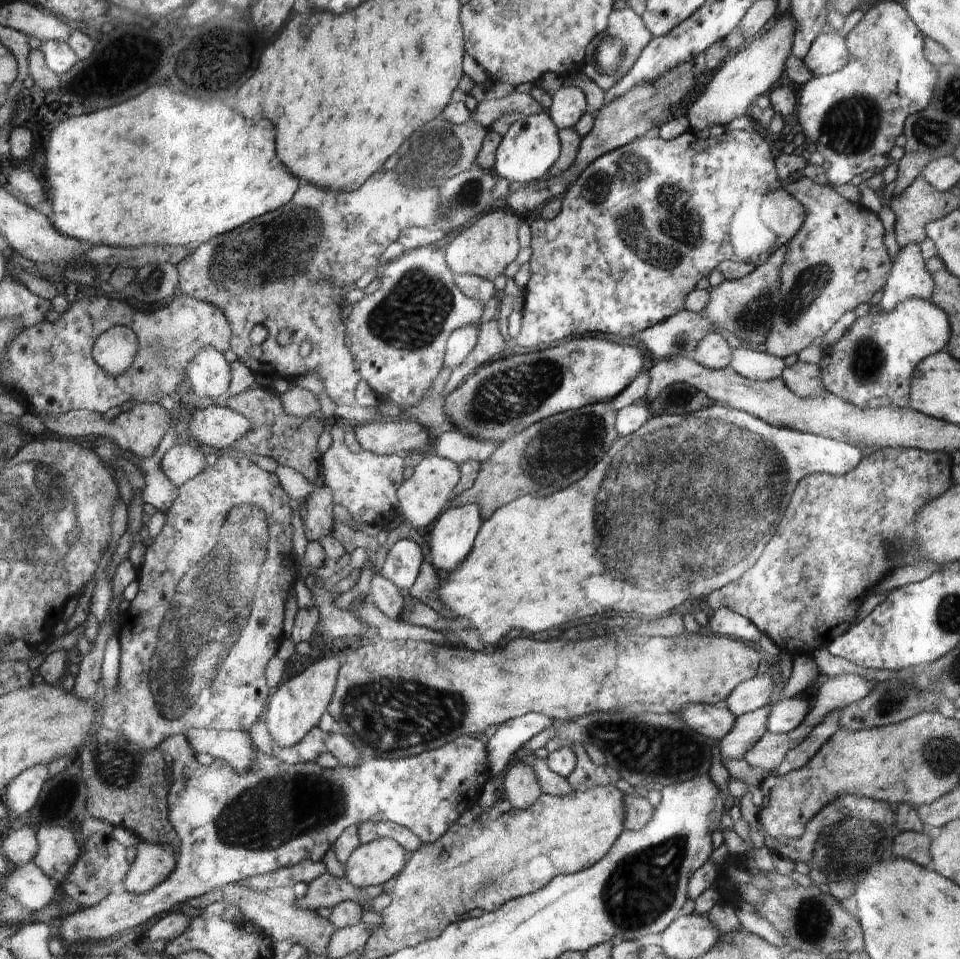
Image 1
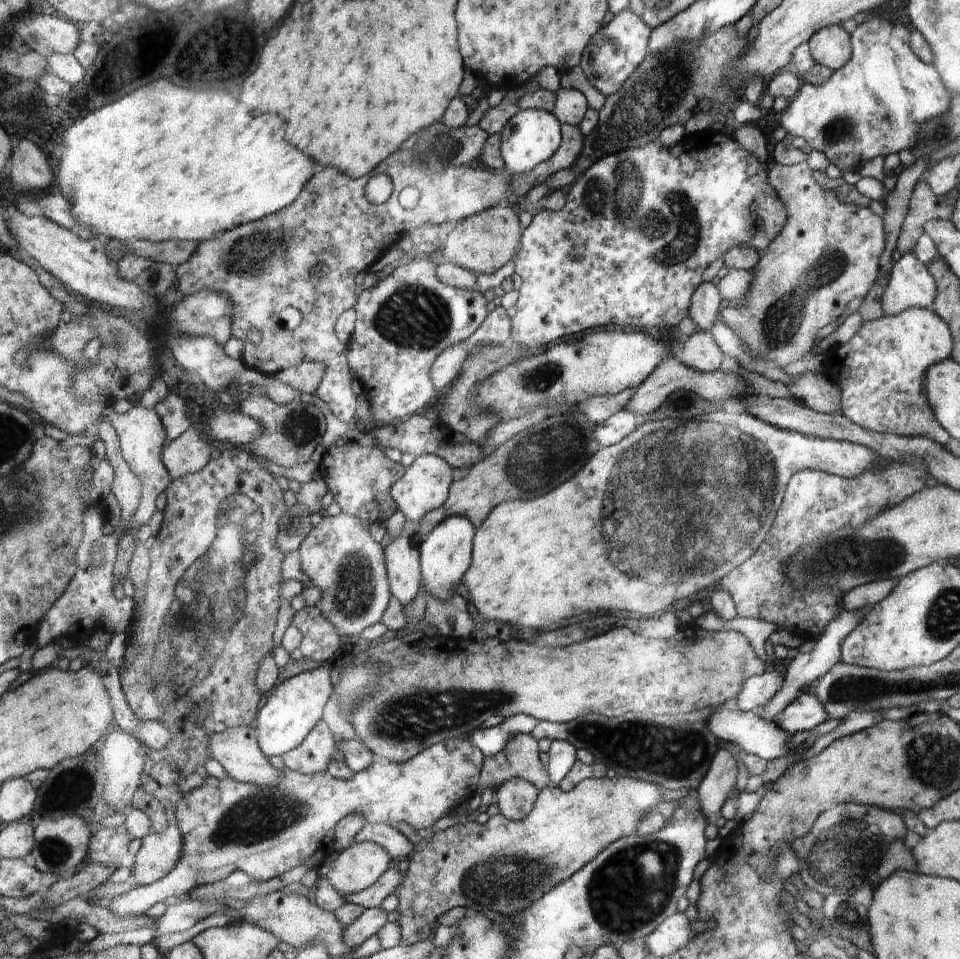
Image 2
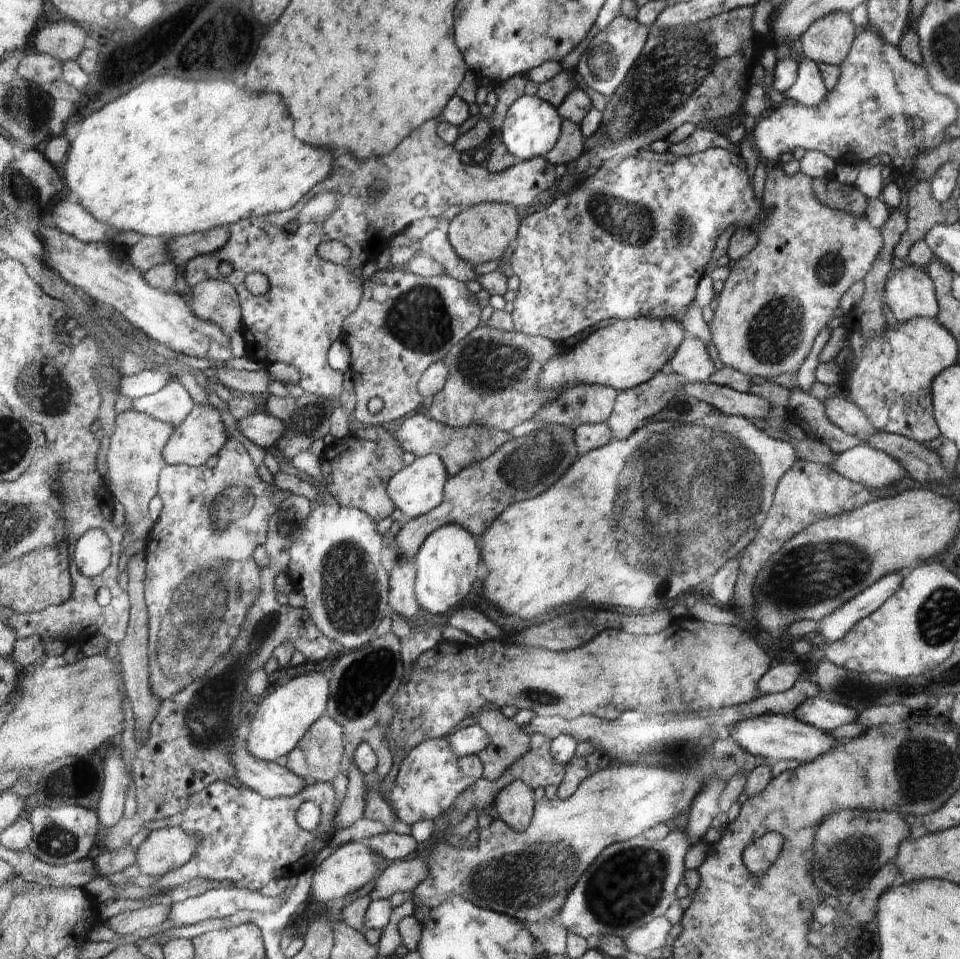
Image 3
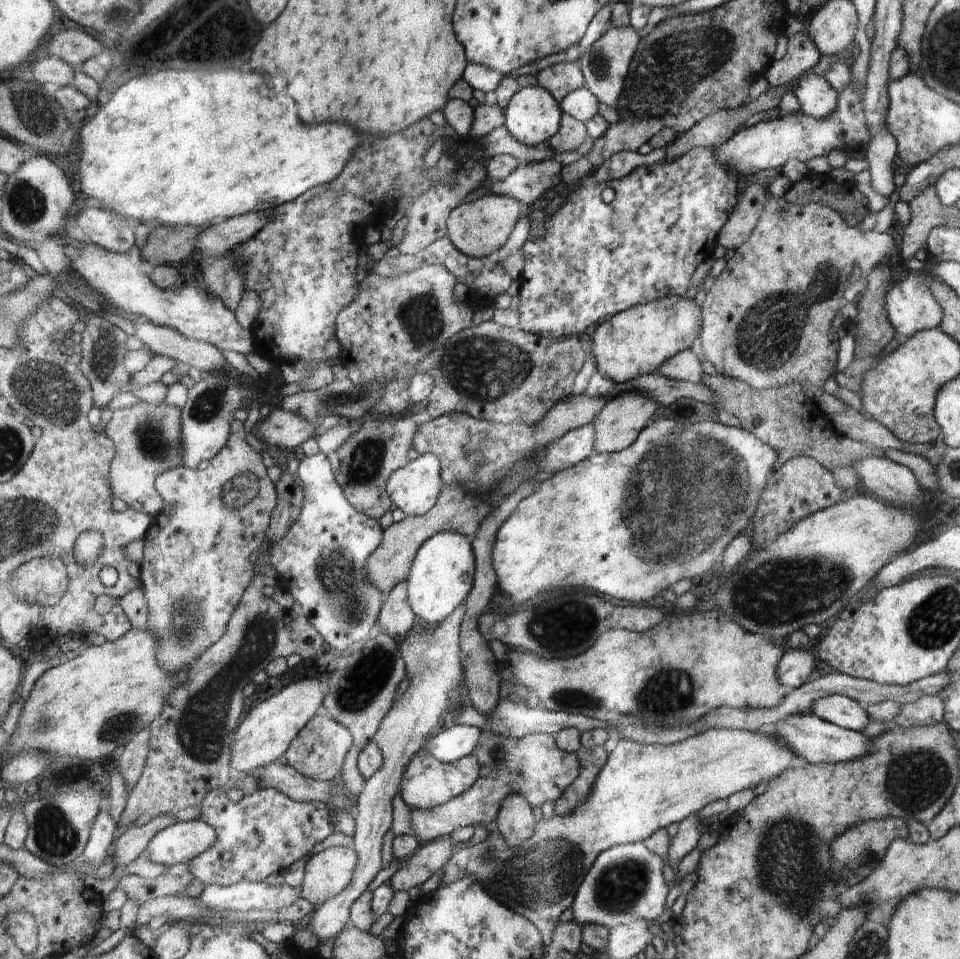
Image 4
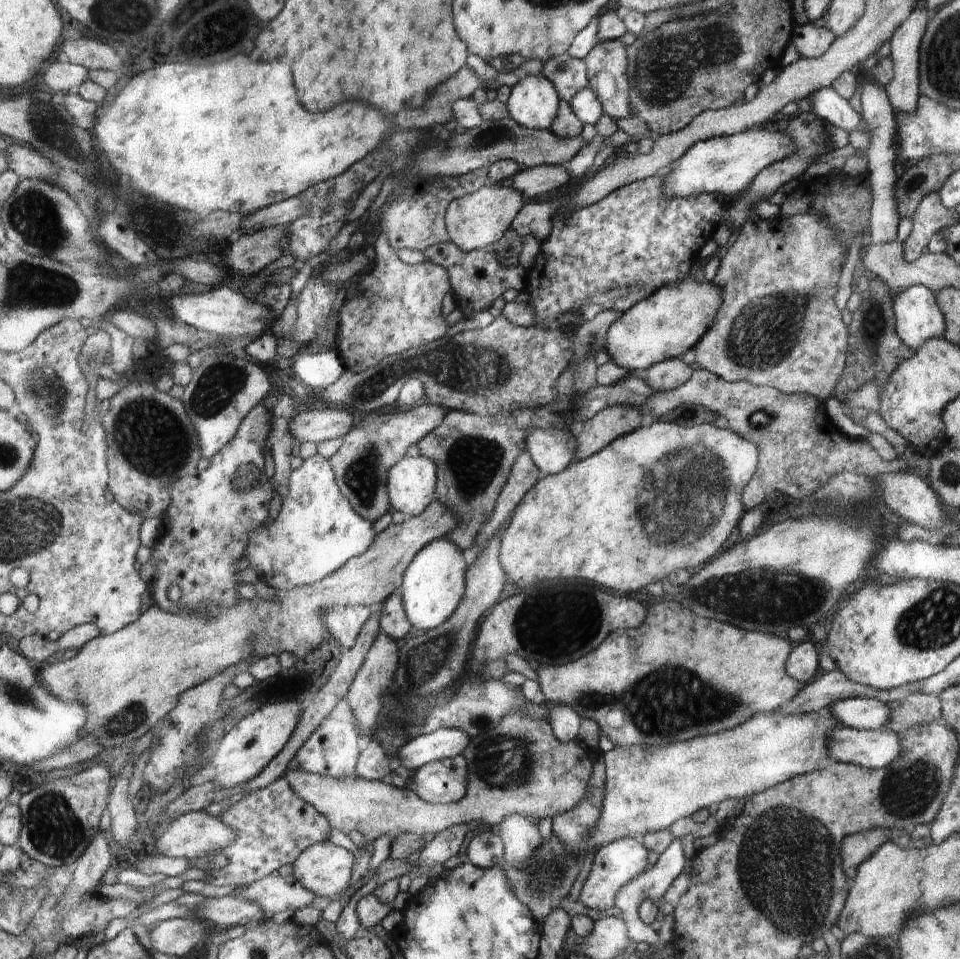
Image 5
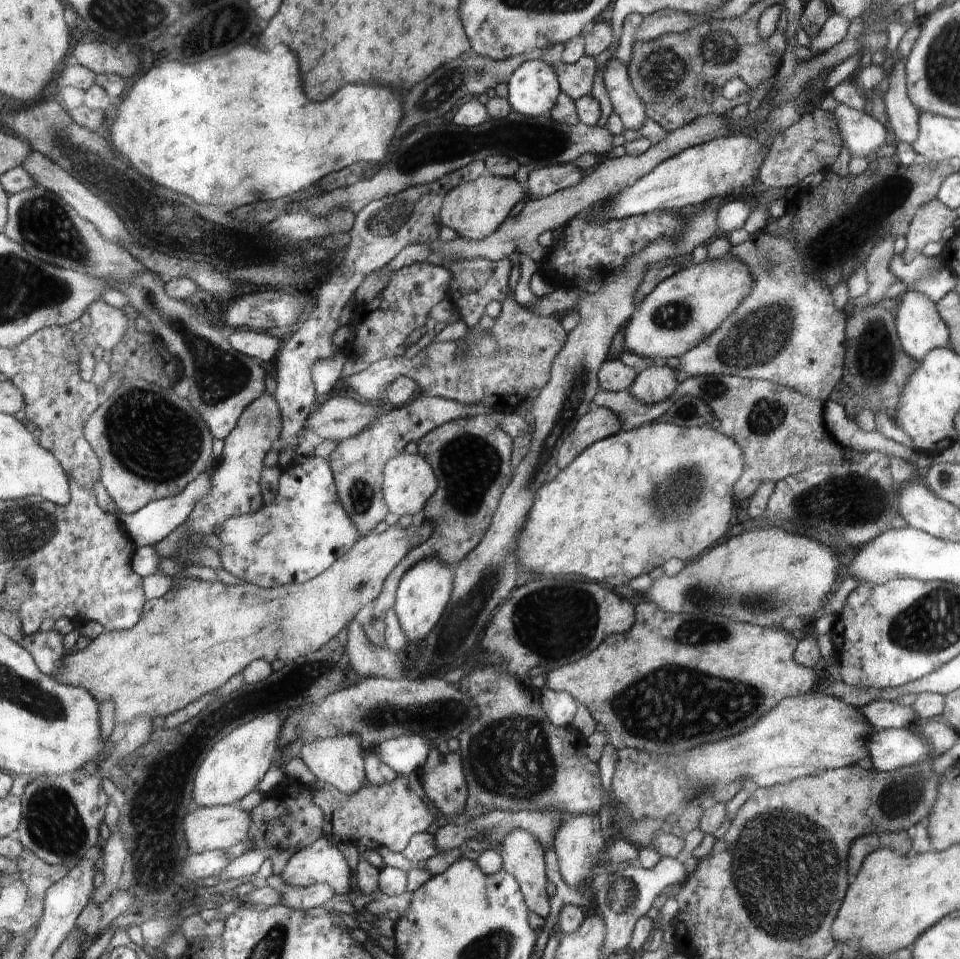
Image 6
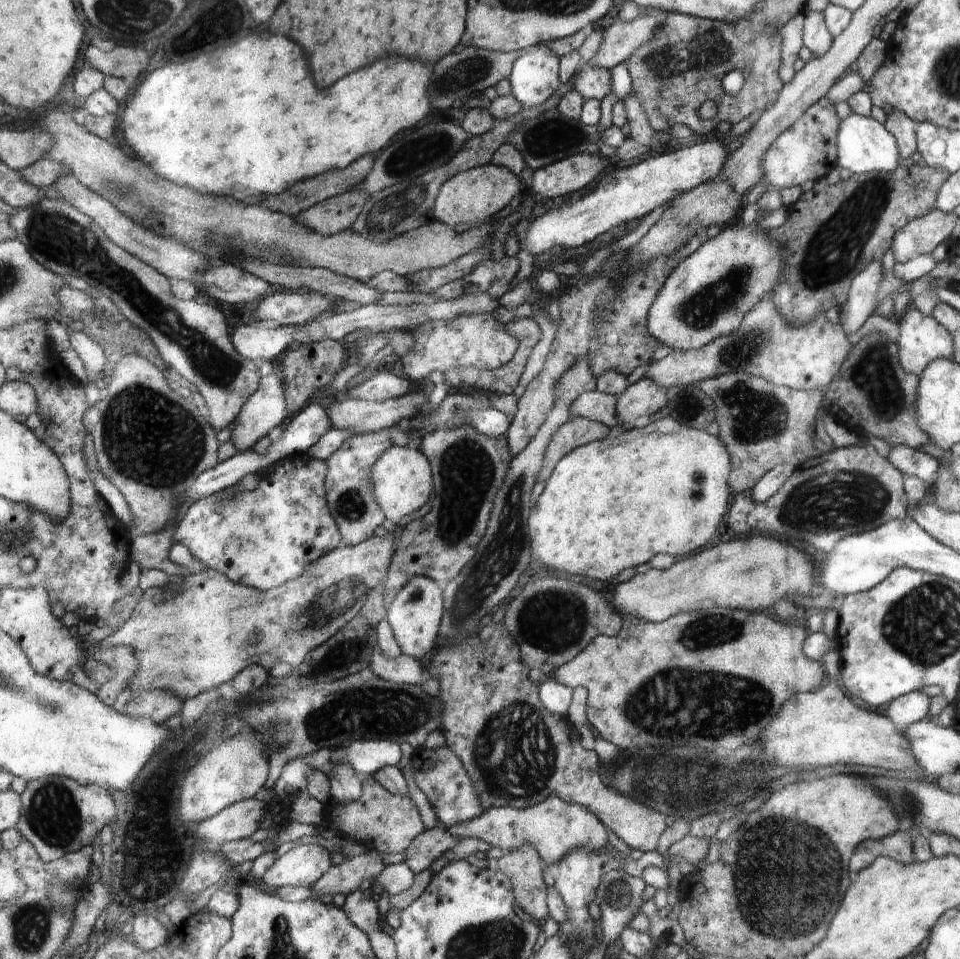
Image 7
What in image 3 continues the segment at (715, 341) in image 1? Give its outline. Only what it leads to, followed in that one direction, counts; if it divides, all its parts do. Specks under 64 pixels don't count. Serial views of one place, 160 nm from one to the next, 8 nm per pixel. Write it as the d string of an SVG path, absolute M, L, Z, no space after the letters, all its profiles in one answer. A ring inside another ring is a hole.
M692 337L682 342L670 360L670 366L674 375L690 383L708 382L716 368L702 340Z

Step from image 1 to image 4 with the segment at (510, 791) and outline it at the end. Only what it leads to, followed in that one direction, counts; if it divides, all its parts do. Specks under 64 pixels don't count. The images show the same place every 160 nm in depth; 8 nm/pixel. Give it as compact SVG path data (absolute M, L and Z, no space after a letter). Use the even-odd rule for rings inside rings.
M512 793L501 802L497 816L498 831L503 834L507 845L517 847L528 841L536 832L536 820L530 802L522 795Z

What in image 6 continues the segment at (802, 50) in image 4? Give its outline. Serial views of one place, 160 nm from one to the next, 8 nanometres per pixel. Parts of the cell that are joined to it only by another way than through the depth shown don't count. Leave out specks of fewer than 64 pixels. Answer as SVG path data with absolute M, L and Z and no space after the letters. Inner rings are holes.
M832 11L822 28L811 38L810 49L814 55L826 52L847 37L851 21Z

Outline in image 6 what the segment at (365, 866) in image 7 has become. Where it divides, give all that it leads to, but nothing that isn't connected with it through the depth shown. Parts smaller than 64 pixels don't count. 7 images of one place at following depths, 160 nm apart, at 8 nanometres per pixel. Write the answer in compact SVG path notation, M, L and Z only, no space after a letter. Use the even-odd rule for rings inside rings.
M272 875L267 882L270 887L274 887L274 890L279 892L281 901L279 904L298 910L320 907L335 894L328 885L322 883L309 887L297 887L285 883L282 877L275 875Z

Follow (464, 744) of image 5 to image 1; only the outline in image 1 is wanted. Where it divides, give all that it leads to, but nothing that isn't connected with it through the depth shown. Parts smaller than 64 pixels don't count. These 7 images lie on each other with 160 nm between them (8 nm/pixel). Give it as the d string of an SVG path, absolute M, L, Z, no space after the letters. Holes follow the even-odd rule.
M526 714L513 718L504 725L498 725L496 733L486 740L489 765L493 777L500 778L510 766L514 754L538 733L552 726L552 718L546 714Z

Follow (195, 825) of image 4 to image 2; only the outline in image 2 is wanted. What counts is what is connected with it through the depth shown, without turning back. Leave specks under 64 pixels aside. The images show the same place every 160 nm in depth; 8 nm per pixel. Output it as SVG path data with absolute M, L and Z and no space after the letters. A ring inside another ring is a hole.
M169 824L163 832L150 831L135 854L131 874L137 886L152 885L168 876L181 858L184 839L177 824Z

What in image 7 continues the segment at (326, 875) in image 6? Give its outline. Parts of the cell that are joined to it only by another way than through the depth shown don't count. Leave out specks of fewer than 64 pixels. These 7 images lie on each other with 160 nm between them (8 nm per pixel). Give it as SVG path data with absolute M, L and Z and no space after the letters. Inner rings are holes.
M304 844L276 859L257 883L272 890L283 886L311 888L332 866L330 852L326 848Z

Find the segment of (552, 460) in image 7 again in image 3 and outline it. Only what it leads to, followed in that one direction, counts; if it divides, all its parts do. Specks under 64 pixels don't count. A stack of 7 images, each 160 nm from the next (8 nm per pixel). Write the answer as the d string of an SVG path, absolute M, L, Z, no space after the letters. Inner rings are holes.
M664 372L658 373L649 382L636 386L634 389L618 391L612 415L606 420L606 426L610 428L611 440L626 440L637 428L638 422L647 418L652 419L654 415L662 411L673 398L681 393L682 384L685 381L674 374L666 375Z

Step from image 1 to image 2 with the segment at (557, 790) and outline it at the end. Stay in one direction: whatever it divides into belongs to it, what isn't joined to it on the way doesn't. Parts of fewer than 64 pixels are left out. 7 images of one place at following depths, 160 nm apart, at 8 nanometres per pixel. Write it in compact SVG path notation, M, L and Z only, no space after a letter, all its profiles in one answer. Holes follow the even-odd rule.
M531 734L517 735L502 753L485 757L477 791L483 792L488 786L496 790L514 777L526 779L539 791L550 786L549 774L540 763L539 752L538 741Z

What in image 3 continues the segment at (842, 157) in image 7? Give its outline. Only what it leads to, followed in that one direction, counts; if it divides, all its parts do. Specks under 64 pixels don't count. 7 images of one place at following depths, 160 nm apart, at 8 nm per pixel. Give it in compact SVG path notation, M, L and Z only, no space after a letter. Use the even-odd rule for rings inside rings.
M807 57L799 61L796 81L783 93L786 99L812 108L816 104L820 105L820 102L826 98L828 90L824 86L818 66L818 63Z

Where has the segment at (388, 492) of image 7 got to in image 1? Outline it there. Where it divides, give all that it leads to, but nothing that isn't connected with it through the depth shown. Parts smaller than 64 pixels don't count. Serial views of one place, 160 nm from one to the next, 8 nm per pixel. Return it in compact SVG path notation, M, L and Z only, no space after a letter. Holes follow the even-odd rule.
M436 455L424 457L416 463L412 476L397 488L397 497L401 504L400 515L406 516L407 522L416 529L432 524L442 514L446 502L450 500L450 492L454 490L458 480L460 480L460 470L454 462Z

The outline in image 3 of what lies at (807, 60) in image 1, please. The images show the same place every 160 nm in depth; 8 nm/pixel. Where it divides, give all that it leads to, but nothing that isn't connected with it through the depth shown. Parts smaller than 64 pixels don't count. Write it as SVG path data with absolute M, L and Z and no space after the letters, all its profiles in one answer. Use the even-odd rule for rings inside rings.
M830 12L802 34L802 52L818 64L842 65L857 38L850 12Z

